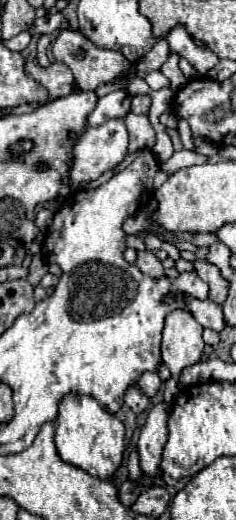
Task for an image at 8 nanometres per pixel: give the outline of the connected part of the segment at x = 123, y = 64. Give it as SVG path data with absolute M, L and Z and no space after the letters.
M65 29L57 35L57 39L53 41L53 57L61 63L65 63L75 77L75 83L79 85L81 91L95 91L99 85L109 83L117 77L127 75L131 69L135 69L135 63L127 61L123 57L123 53L119 51L111 51L111 49L99 49L95 43L91 43L81 31L73 31L73 29Z

